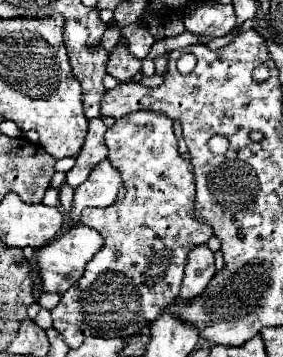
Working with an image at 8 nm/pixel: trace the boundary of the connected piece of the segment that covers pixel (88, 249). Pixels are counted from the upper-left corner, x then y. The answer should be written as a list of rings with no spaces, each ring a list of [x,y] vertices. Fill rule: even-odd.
[[[74,226],[60,238],[56,238],[50,244],[36,250],[36,270],[42,280],[42,290],[64,294],[72,284],[76,284],[80,280],[86,262],[92,260],[92,256],[102,248],[102,244],[104,244],[104,240],[96,230],[92,230],[88,226]]]

